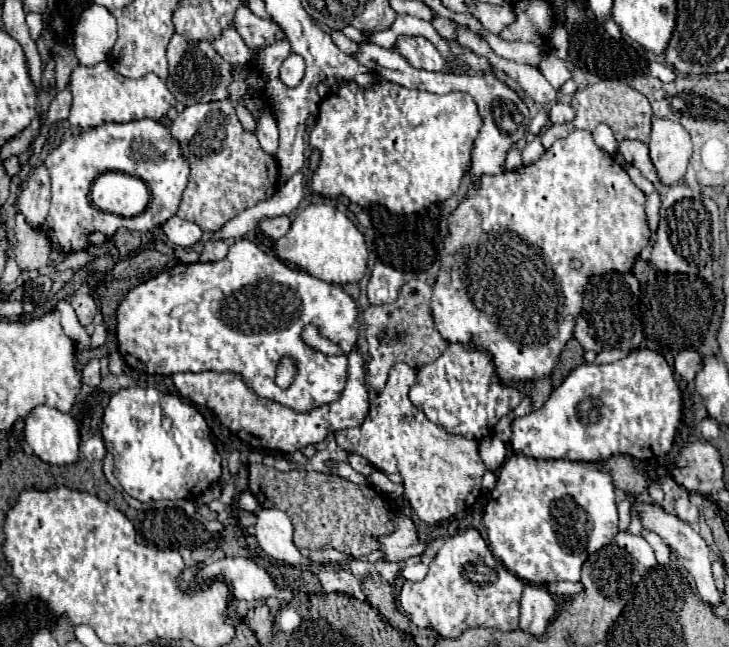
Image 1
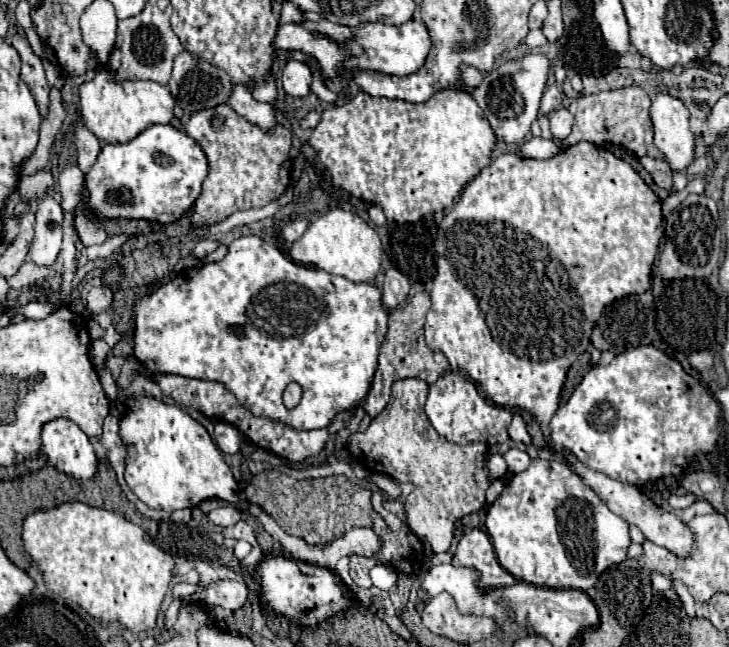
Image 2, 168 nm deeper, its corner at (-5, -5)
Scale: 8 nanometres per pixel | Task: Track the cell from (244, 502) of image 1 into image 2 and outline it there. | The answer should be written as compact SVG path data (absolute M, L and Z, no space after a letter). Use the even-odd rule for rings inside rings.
M131 396L125 398L125 404L135 404L135 410L127 410L121 418L119 428L127 446L125 482L141 502L155 510L195 508L207 498L245 502L239 498L239 486L223 460L223 452L197 420L179 406L163 404L151 396Z

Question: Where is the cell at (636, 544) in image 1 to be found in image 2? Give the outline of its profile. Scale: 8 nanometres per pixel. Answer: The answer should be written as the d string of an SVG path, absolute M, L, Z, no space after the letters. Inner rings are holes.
M651 572L651 580L653 580L653 588L655 588L661 596L665 596L665 598L669 598L669 600L677 600L677 596L675 596L675 592L673 592L673 588L671 588L671 580L669 580L667 576L663 576L661 572Z

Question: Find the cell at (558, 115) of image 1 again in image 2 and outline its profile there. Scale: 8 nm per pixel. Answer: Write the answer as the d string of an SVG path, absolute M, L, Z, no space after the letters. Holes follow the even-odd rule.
M567 108L553 110L549 120L551 120L551 134L553 134L553 138L563 140L563 138L567 138L571 134L571 128L573 128L575 120L573 120L573 114Z

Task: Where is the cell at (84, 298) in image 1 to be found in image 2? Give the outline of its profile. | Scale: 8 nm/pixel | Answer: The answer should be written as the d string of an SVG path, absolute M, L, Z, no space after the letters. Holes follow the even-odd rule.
M105 286L91 288L87 294L87 310L91 312L91 316L97 316L99 312L111 306L111 300L113 300L113 292L109 288Z

